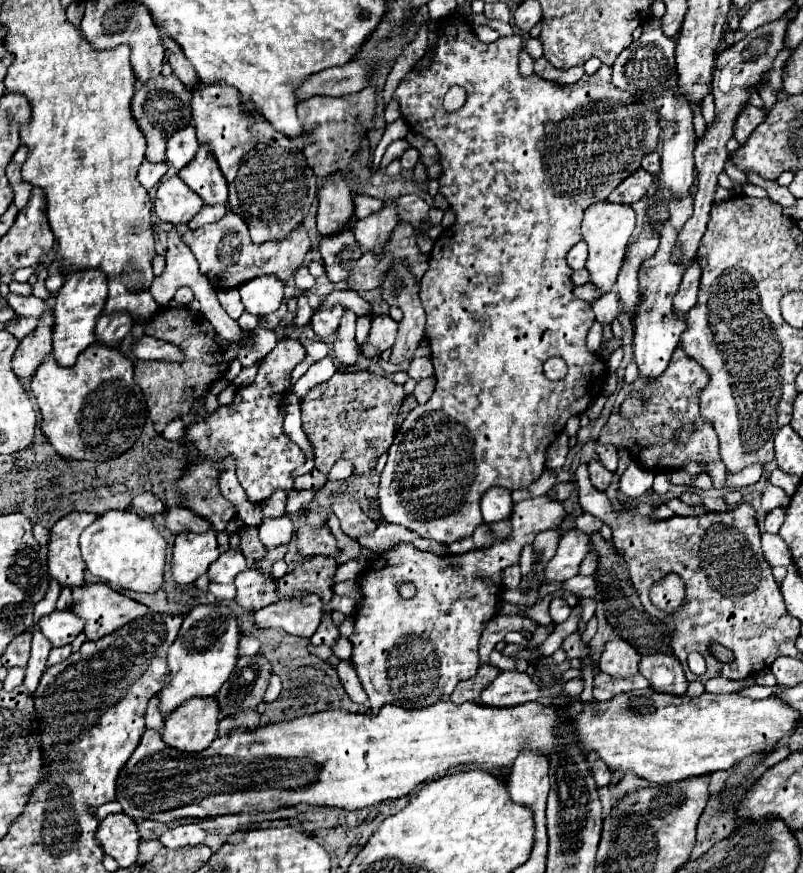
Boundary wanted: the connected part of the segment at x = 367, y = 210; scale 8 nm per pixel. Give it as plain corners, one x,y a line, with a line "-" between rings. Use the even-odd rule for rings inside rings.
360,194
354,198
354,204
356,204
356,218
366,218
370,214
378,214
378,210
382,210
382,200
378,198
372,198
372,196
366,196
366,194

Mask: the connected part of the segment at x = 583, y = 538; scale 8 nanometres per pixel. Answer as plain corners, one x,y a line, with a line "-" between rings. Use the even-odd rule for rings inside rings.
568,530
562,534
554,558
546,564
546,582
564,582
578,574
578,566
588,554
588,534
580,530

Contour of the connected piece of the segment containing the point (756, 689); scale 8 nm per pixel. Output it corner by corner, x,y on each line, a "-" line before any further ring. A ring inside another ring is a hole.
758,684
738,690
738,694
742,694
742,696
750,696
750,698
766,698
766,696
772,696
772,692
774,692
774,690
772,690
770,686
758,686

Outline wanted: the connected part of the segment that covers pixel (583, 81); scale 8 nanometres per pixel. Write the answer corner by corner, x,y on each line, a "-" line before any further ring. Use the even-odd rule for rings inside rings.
450,14
444,18
444,24
440,22
438,30
436,30
434,48
428,46
426,54
422,56
422,60
430,58
430,64
426,68
414,66
406,74
406,78
400,80
400,84
392,96
400,104
400,112
402,112
404,120
408,122
410,130
428,138
430,142
434,142
438,156
440,156
440,168
442,168
442,174
438,178
440,194
450,202
450,208
456,214
456,222
450,228
446,228
440,234
440,238
434,242
434,248
432,248
430,260
428,260
428,270
422,276
422,288
420,288
420,300
422,300
422,306
424,306
426,318
428,318
426,320
426,338
430,342
430,350
432,350
430,358
432,358
432,364
436,370
436,374
434,374
436,376
436,390
426,404
416,406
406,416
398,434
394,436
394,442
388,450
386,468
380,476
378,506
380,506
380,512
382,512
386,522
400,524
400,526
416,532
422,538
436,540
436,542
446,544
446,546
450,546
452,542
460,542
464,538
470,538
472,532
484,522
482,514
480,514
480,498
488,488
500,486
500,488
506,488
508,492
512,492
512,490
528,488
532,482
536,482
544,472
546,450
562,434
566,420
570,416
580,416
582,412
586,412
588,406
594,402
594,398
602,394
604,382
608,378
608,366
598,354
594,354
586,348
586,336
588,336
590,324
594,322
594,314
592,314
590,304
576,298
576,294
572,292
574,290
572,268
566,262
566,254
578,240
582,240
580,224
582,224
584,208
602,200
602,198
608,198
610,190
614,190
614,186
618,186
618,182
622,182
622,178
626,178
628,174
632,174
634,170
640,168
642,156
646,152
652,152
656,148
656,140
658,140
658,120
656,120
654,110
650,110
646,106
638,106
638,102
634,102
634,98
630,94
618,90
610,80
612,78
610,66
602,64
596,74
592,74
592,76
586,74
576,84
560,84
558,86
558,84
548,82
536,74
530,74
524,78
518,72
520,50
522,50
522,38
518,34
508,36
508,38
500,38
492,44
484,44
476,38
472,24
468,20
-
452,84
458,84
466,90
466,104
456,114
446,114
442,108
442,98
450,90
-
550,356
560,356
568,364
568,374
558,382
548,380
542,372
542,364

